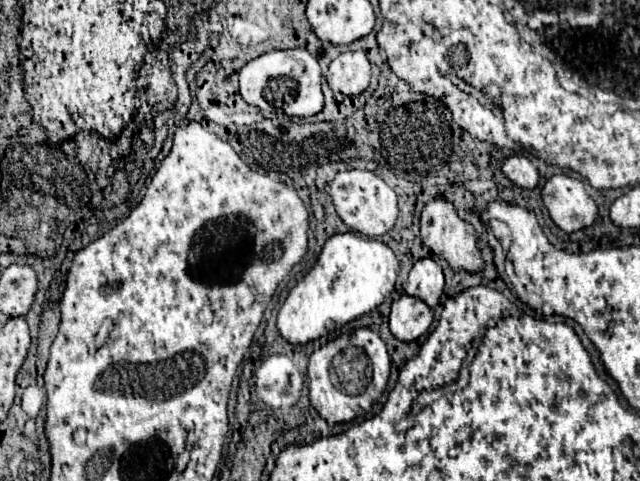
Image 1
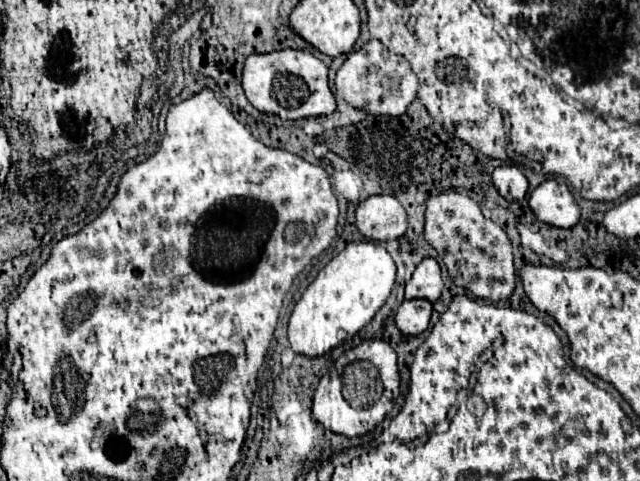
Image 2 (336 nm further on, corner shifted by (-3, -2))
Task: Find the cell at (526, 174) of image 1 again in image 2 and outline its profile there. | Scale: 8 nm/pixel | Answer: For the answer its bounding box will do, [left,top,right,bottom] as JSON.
[493,166,529,200]

